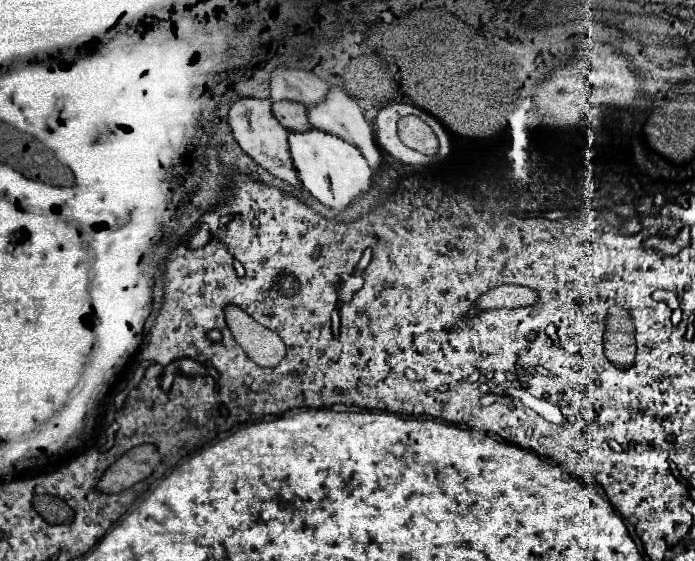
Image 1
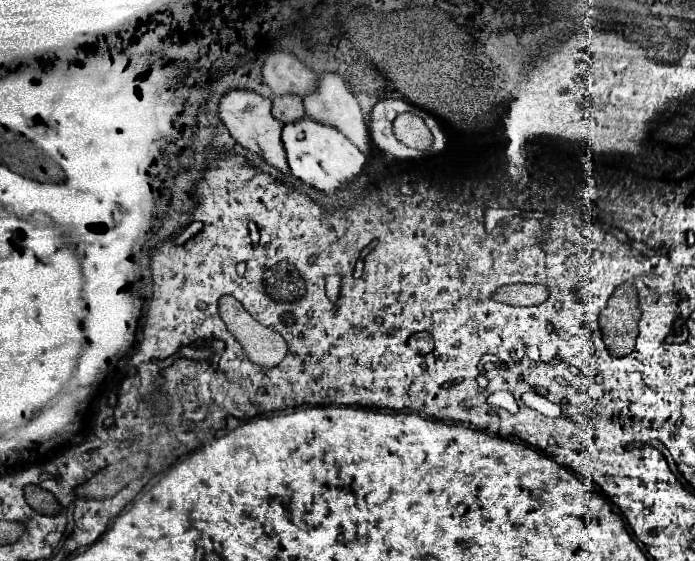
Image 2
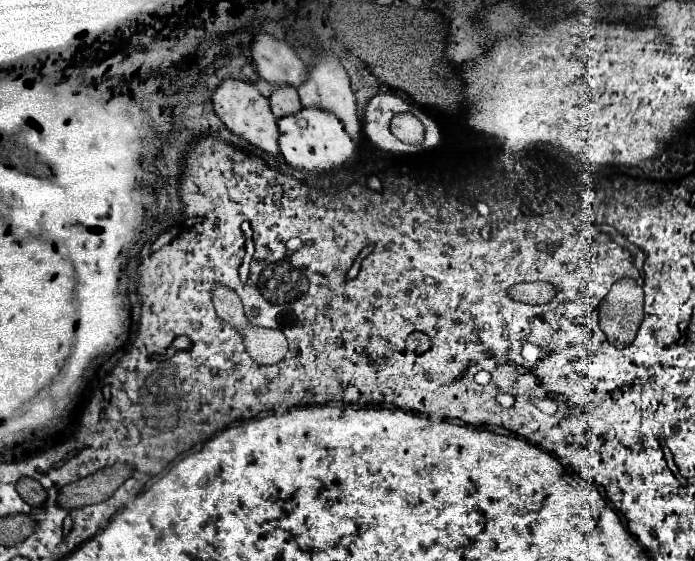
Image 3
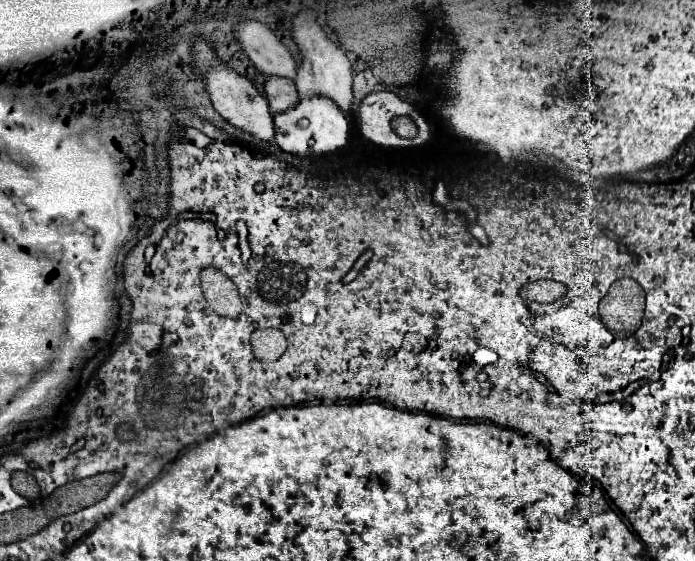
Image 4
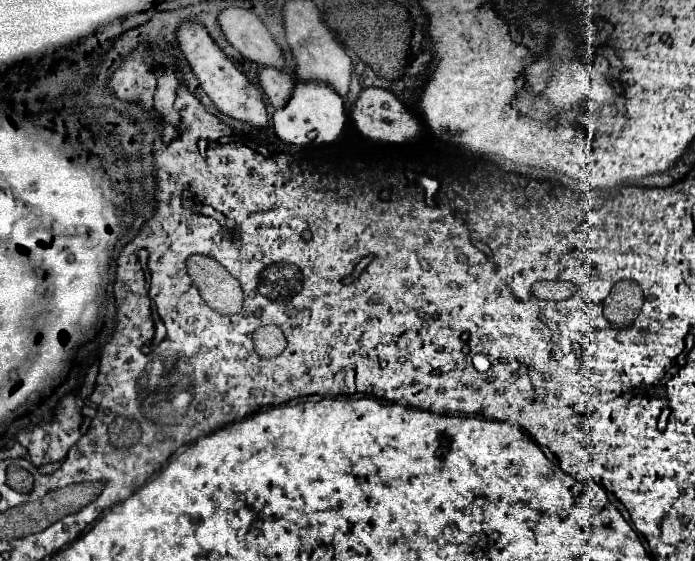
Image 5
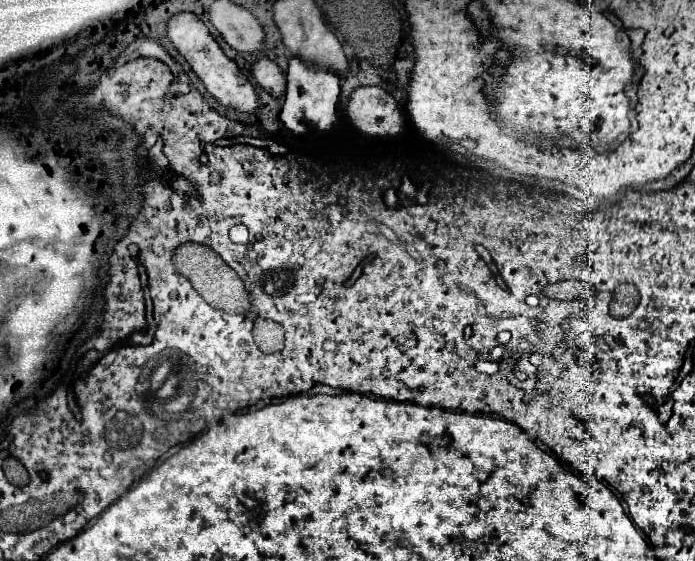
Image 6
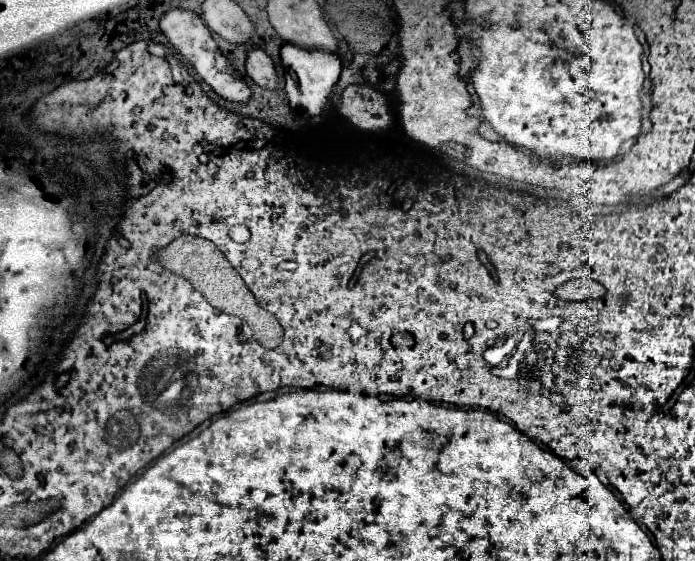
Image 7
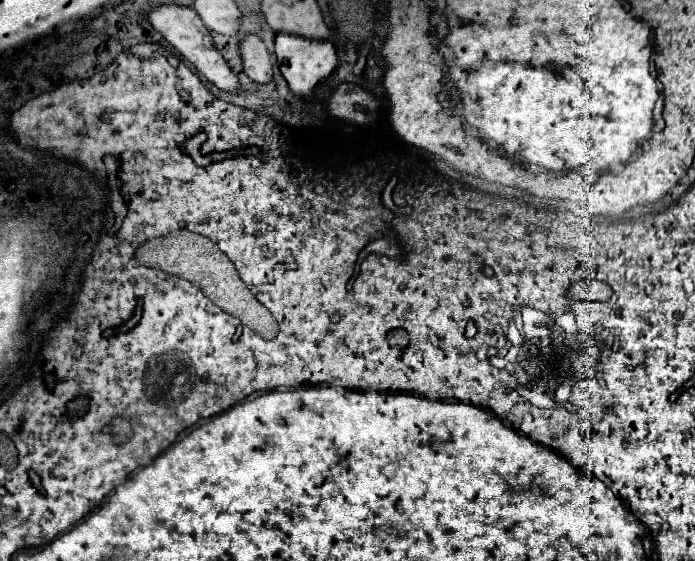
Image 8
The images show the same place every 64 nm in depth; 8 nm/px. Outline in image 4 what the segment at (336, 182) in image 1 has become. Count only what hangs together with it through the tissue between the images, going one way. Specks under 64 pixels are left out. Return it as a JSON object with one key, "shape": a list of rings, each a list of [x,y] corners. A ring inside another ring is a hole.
{"shape":[[[304,98],[288,112],[274,116],[276,144],[282,152],[292,156],[324,156],[340,152],[350,142],[350,124],[334,102],[328,98]]]}

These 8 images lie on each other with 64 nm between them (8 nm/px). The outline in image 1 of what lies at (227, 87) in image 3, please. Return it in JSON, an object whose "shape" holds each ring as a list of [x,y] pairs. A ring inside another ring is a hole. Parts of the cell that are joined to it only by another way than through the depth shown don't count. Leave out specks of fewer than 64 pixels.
{"shape":[[[256,98],[236,100],[230,108],[228,122],[232,126],[236,142],[252,160],[256,160],[272,176],[288,182],[294,188],[302,188],[300,178],[296,178],[296,168],[292,166],[292,158],[288,150],[288,130],[280,126],[280,122],[272,116],[272,100],[256,100]]]}

